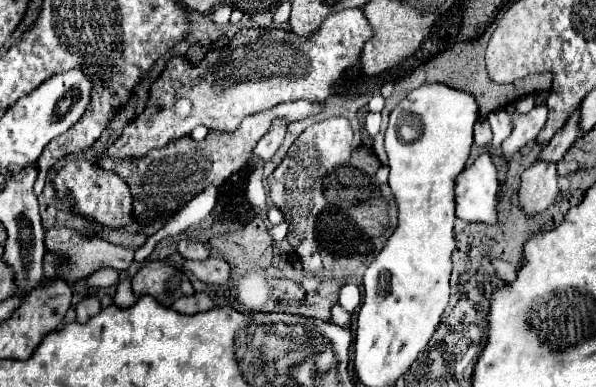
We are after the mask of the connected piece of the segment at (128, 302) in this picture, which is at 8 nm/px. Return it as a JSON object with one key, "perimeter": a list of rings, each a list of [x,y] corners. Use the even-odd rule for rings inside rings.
{"perimeter":[[[123,279],[119,283],[119,287],[117,287],[117,293],[113,295],[113,305],[119,307],[119,309],[125,309],[125,307],[131,307],[135,301],[137,301],[137,297],[133,295],[131,281],[129,279]]]}

